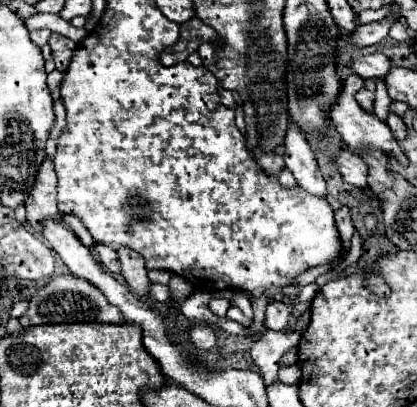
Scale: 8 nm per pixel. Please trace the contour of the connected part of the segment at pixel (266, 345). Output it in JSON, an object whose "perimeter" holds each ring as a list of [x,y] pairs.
{"perimeter":[[[268,330],[264,334],[262,340],[254,342],[252,346],[252,360],[256,362],[256,366],[262,372],[262,378],[266,384],[274,382],[274,378],[278,376],[278,368],[280,368],[280,356],[290,350],[292,346],[296,346],[300,340],[300,336],[294,334],[284,334],[284,332],[274,332]]]}

